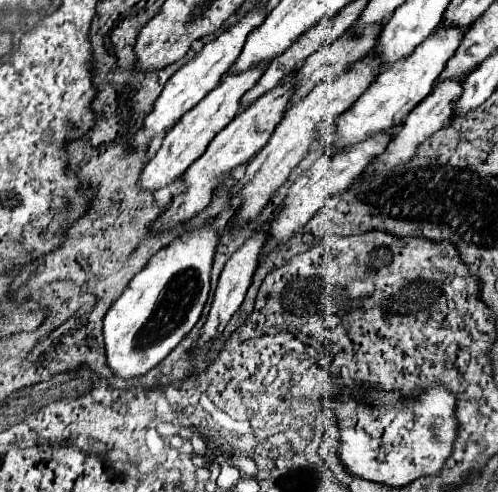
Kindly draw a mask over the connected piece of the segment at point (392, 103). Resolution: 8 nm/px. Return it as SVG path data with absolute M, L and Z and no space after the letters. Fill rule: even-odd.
M442 27L436 29L424 43L420 43L408 57L392 63L388 69L382 71L382 75L376 77L376 81L368 87L368 91L338 119L338 139L334 141L336 151L346 149L354 143L360 143L362 139L368 139L370 135L384 131L386 127L398 125L406 115L426 97L430 95L438 75L446 67L446 61L454 51L458 49L458 43L462 41L462 35L466 29L462 27Z

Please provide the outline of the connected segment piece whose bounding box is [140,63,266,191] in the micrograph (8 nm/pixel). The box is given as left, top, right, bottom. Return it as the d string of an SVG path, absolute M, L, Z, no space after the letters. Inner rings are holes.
M258 63L254 67L250 67L250 71L240 71L240 73L228 73L226 77L220 79L220 83L216 85L216 89L212 89L204 99L200 99L164 137L164 143L160 147L160 151L150 159L150 163L144 167L142 177L140 177L140 185L144 189L150 191L158 191L166 185L170 185L178 175L182 175L186 171L186 167L190 167L190 163L194 163L194 159L202 157L202 151L206 151L206 147L210 145L210 141L236 117L236 113L242 107L242 95L246 91L250 91L258 79L262 77L262 73L266 71L266 63Z

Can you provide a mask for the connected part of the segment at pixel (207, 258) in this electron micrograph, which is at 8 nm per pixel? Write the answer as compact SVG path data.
M216 219L206 221L206 225L198 229L190 229L184 235L176 237L168 247L162 247L158 253L150 257L146 267L130 281L122 297L110 307L104 317L104 343L108 365L114 369L118 377L132 379L156 367L198 323L202 309L210 295L210 271L218 245L218 231L214 229Z

